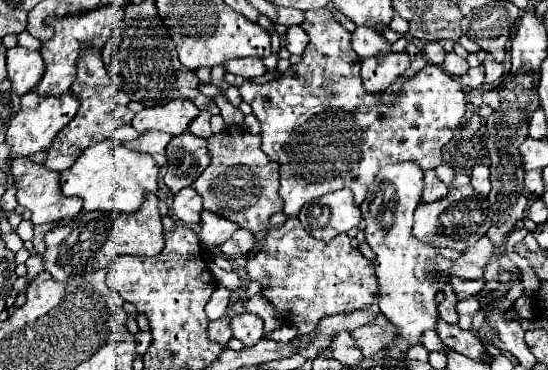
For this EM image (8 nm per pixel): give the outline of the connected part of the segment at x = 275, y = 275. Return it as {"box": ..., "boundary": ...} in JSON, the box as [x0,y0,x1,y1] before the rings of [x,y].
{"box":[246,218,378,334],"boundary":[[[288,218],[280,228],[268,230],[262,250],[258,250],[248,260],[246,272],[250,280],[256,280],[262,284],[262,296],[274,304],[282,320],[290,326],[296,326],[300,334],[312,332],[318,326],[318,322],[326,316],[352,314],[356,310],[368,308],[373,303],[378,288],[374,264],[366,260],[358,248],[352,248],[350,238],[346,234],[336,236],[330,244],[322,244],[300,226],[298,218]]]}

